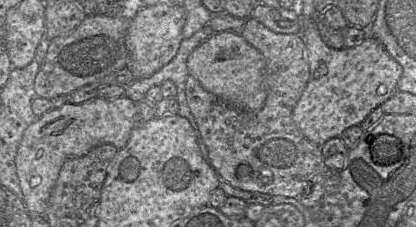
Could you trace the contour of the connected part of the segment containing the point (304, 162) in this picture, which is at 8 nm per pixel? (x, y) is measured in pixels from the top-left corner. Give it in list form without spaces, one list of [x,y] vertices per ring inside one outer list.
[[[254,18],[245,21],[240,35],[265,58],[267,97],[263,107],[255,111],[237,109],[207,92],[190,75],[185,83],[187,105],[196,122],[202,142],[207,149],[209,165],[218,176],[225,179],[232,187],[243,191],[296,197],[303,194],[305,188],[315,177],[322,176],[326,169],[320,145],[313,143],[304,136],[292,116],[293,109],[310,77],[303,38],[300,34],[274,33]]]

